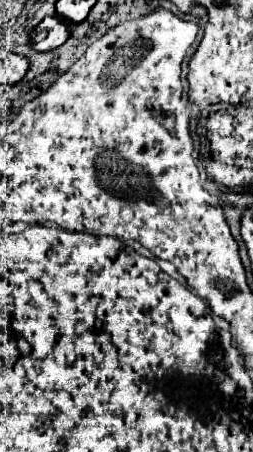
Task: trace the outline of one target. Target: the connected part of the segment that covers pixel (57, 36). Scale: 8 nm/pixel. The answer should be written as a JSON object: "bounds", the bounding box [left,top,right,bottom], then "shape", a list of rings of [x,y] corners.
{"bounds":[31,16,69,52],"shape":[[[47,16],[31,34],[31,44],[39,52],[55,50],[69,38],[69,24],[61,16]]]}

